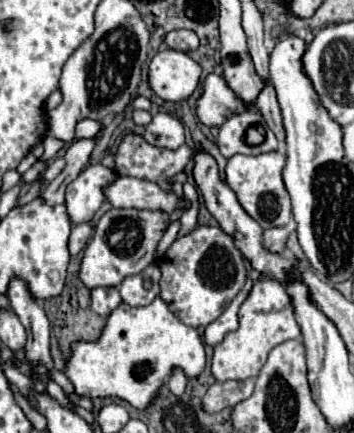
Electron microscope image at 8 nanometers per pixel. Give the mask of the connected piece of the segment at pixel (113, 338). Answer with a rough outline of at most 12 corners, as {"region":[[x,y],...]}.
{"region":[[157,296],[119,304],[71,344],[79,396],[147,410],[175,368],[205,370],[199,332]]}

